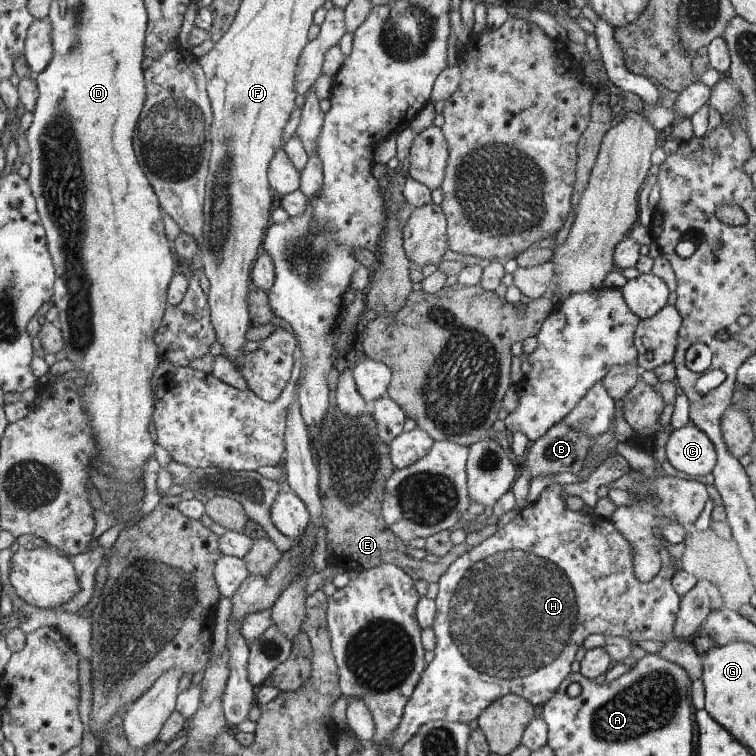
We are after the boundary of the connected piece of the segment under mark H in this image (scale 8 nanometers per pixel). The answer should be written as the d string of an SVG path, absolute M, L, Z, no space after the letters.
M550 484L533 503L521 509L512 522L508 522L508 524L499 528L493 536L457 558L439 578L439 589L435 598L436 618L434 618L434 626L432 626L436 636L435 657L425 670L420 684L414 689L409 704L405 706L405 714L402 717L401 725L398 726L394 736L390 738L390 742L386 742L386 746L394 748L394 750L401 750L406 741L412 740L418 729L427 722L448 721L468 724L468 722L476 720L484 712L486 706L490 704L490 702L486 702L486 683L490 686L490 696L492 696L492 686L496 690L496 696L492 696L492 698L515 694L529 699L530 702L534 703L534 706L543 705L557 693L558 686L571 673L570 666L574 662L574 656L576 656L578 648L582 646L582 640L586 640L590 634L627 637L634 644L642 640L667 642L669 640L668 636L672 636L672 626L674 626L676 616L678 616L678 606L681 606L676 588L672 588L672 576L674 576L676 569L682 565L670 563L669 566L662 567L662 572L658 573L651 581L643 583L634 574L634 549L633 546L630 546L629 539L625 535L618 534L614 530L614 526L600 515L568 510L566 508L566 498L567 494L562 490L560 484Z

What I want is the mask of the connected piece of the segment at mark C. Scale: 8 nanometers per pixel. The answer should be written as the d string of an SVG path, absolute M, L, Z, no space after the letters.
M691 423L670 435L666 458L676 470L688 476L704 476L717 464L713 441L705 431Z

